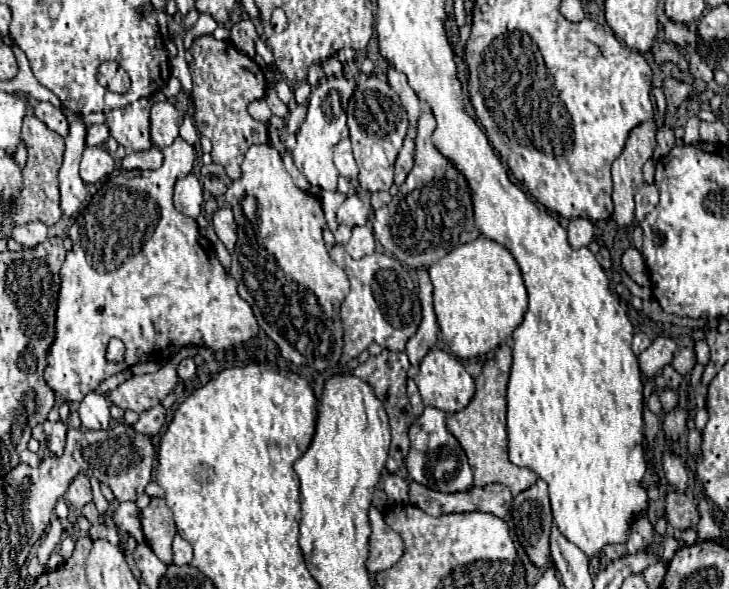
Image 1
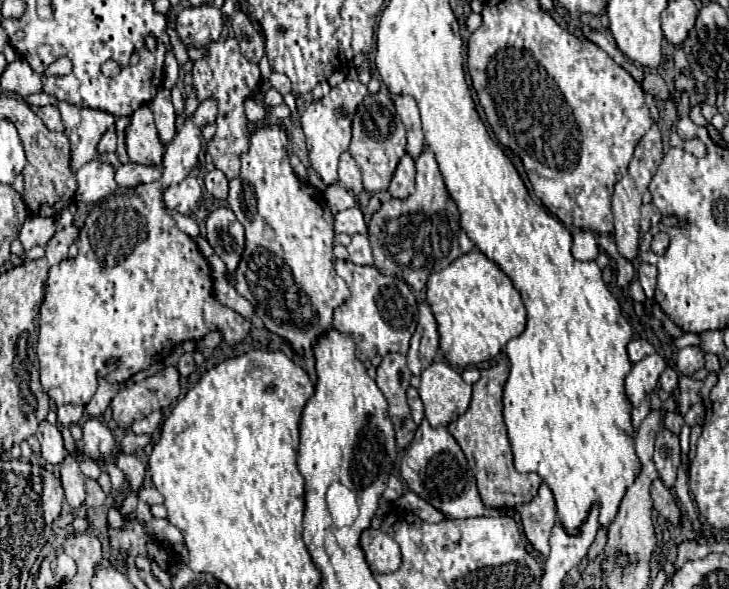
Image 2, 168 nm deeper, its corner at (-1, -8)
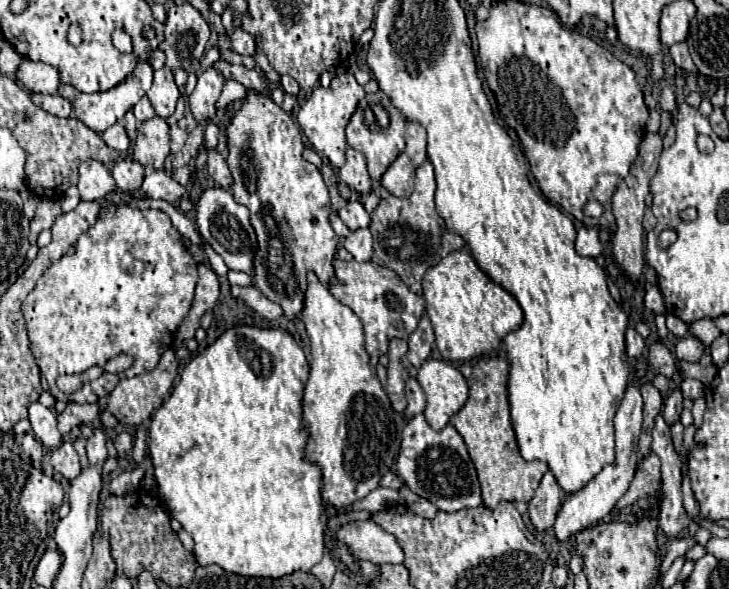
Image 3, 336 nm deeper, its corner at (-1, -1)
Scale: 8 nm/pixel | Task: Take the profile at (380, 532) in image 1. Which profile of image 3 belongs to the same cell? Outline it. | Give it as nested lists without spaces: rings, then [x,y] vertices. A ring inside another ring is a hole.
[[[371,519],[339,527],[337,539],[355,559],[367,559],[375,565],[403,563],[403,551],[397,545],[397,539]]]

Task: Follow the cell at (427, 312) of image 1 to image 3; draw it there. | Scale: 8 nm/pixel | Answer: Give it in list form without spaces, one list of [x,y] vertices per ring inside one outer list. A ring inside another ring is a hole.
[[[425,315],[417,329],[409,335],[409,351],[407,351],[407,357],[411,361],[411,365],[419,367],[433,351],[433,343],[435,343],[435,335],[433,335],[433,327],[431,327],[431,321],[429,317]]]

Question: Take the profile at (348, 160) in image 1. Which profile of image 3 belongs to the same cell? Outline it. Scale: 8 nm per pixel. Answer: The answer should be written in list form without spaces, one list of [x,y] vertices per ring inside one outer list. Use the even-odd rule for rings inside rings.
[[[347,147],[347,163],[339,169],[339,177],[357,193],[367,193],[371,189],[371,177],[367,173],[365,157],[351,147]]]

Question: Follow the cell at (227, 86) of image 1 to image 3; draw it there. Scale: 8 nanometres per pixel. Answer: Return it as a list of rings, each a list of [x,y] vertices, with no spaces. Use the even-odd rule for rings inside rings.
[[[239,27],[231,37],[231,49],[239,55],[255,55],[255,37]]]

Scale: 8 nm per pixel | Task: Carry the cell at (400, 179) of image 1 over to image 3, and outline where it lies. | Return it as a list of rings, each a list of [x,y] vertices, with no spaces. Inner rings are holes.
[[[401,153],[381,177],[381,185],[395,197],[409,197],[409,193],[413,191],[413,181],[415,167],[405,153]]]

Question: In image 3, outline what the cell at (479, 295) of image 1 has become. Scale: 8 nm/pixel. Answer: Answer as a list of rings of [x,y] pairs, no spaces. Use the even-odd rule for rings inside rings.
[[[459,249],[429,267],[423,275],[423,299],[435,329],[437,349],[445,361],[471,361],[499,347],[501,339],[519,329],[523,311],[515,297],[489,279],[473,261],[469,249]]]

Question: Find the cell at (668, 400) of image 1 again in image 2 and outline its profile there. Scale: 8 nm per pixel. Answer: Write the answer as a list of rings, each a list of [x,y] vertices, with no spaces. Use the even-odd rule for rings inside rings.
[[[665,412],[665,420],[663,422],[665,422],[665,428],[671,430],[671,432],[675,432],[675,434],[679,434],[681,426],[685,424],[683,422],[683,416],[677,414],[677,412]]]

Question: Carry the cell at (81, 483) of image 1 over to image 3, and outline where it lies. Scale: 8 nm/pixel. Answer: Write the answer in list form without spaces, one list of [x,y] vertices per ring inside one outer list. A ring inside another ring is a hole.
[[[65,439],[57,449],[51,451],[51,465],[55,467],[57,473],[61,473],[69,481],[77,477],[77,473],[81,473],[79,455],[73,449],[73,443],[69,439]]]

